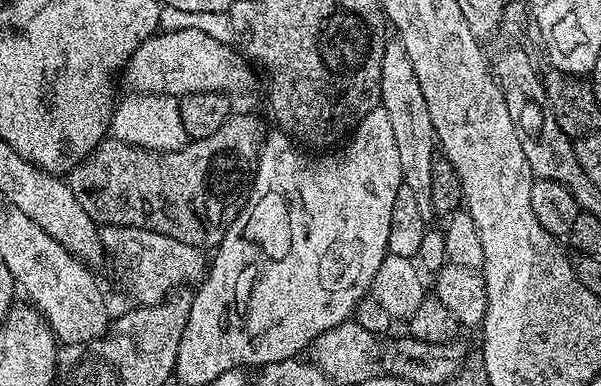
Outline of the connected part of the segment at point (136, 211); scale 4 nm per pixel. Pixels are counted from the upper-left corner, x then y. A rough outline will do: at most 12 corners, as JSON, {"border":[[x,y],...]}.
{"border":[[254,117],[157,152],[105,138],[66,183],[97,225],[212,250],[248,200]]}

